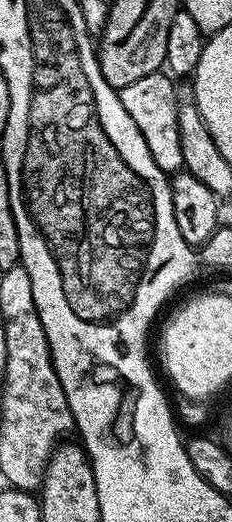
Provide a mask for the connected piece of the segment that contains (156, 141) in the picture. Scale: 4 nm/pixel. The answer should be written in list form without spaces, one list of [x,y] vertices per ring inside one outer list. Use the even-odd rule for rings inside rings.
[[[160,71],[153,75],[144,75],[134,83],[129,83],[129,87],[118,90],[121,107],[125,107],[133,123],[137,123],[137,131],[141,131],[141,139],[145,139],[149,147],[149,155],[153,155],[153,163],[157,163],[157,167],[161,167],[161,171],[168,175],[174,175],[183,169],[179,130],[181,98],[175,94],[174,83],[176,84],[166,72]]]

